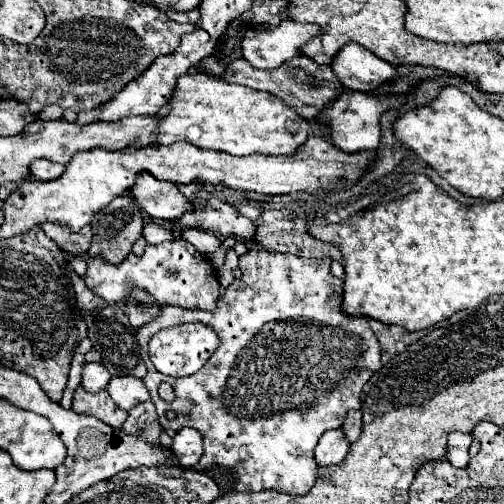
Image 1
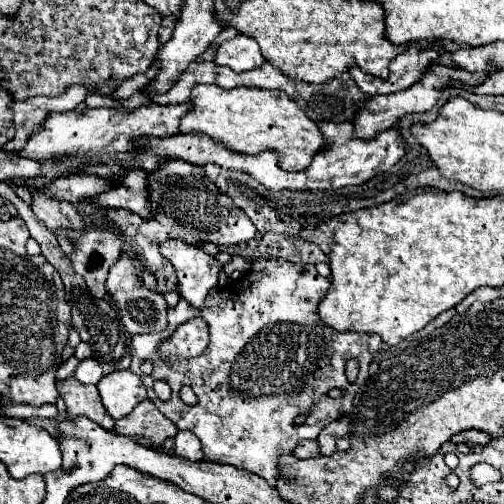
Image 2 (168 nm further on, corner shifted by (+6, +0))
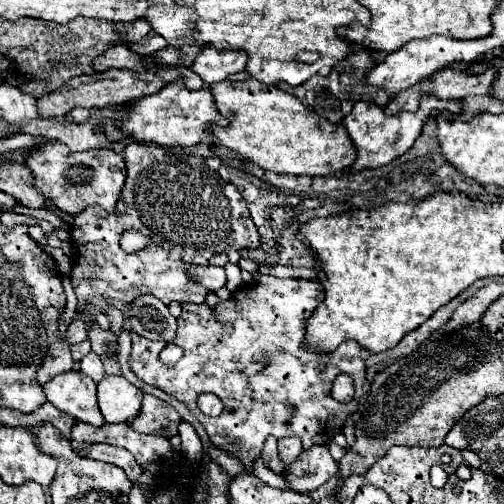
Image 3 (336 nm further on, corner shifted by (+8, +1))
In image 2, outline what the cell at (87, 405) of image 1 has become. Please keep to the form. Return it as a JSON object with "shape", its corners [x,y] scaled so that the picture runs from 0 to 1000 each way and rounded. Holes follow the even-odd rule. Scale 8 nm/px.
{"shape":[[[147,746],[131,750],[123,758],[111,758],[111,766],[131,798],[131,817],[139,825],[167,821],[179,833],[194,837],[210,853],[226,849],[226,829],[210,817],[190,766],[167,766]]]}

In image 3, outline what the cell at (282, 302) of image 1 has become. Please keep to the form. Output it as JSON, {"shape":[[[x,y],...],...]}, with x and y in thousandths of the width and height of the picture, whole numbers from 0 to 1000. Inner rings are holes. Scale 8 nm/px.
{"shape":[[[520,546],[512,562],[468,573],[460,589],[437,597],[429,613],[417,613],[409,601],[361,601],[353,661],[341,677],[365,692],[361,712],[341,728],[325,724],[317,716],[317,696],[329,681],[286,673],[262,657],[258,732],[286,760],[369,800],[405,843],[417,875],[468,903],[488,935],[500,938],[500,915],[516,907],[520,879],[532,863],[548,871],[587,863],[599,871],[603,895],[611,895],[619,883],[655,879],[659,867],[679,855],[690,823],[710,815],[710,792],[726,748],[710,681],[687,677],[647,704],[627,704],[599,688],[607,637],[635,597],[643,597],[643,569],[631,558]],[[675,740],[702,752],[706,784],[694,800],[671,800],[655,784],[659,756]],[[397,780],[433,784],[444,800],[444,815],[433,827],[409,827],[389,804]],[[651,851],[655,875],[623,875]]]}

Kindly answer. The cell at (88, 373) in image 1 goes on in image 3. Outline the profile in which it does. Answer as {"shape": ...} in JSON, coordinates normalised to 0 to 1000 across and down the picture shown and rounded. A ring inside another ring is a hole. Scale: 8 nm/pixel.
{"shape":[[[179,696],[163,716],[163,740],[171,740],[183,756],[190,756],[190,760],[198,760],[206,748],[210,748],[210,740],[206,740],[206,728],[202,728],[202,716],[198,716],[198,708],[187,700],[187,696]]]}

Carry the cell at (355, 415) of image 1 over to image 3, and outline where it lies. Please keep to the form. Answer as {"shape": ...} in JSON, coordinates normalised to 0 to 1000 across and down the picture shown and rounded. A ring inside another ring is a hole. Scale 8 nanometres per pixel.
{"shape":[[[623,883],[595,899],[583,919],[563,931],[571,970],[587,978],[615,978],[643,962],[671,935],[667,915],[651,899],[651,883]]]}

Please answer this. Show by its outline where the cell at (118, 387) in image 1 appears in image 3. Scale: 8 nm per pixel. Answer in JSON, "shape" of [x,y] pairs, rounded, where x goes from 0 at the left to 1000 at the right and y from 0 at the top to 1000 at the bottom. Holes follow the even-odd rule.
{"shape":[[[210,748],[194,760],[194,804],[210,839],[262,839],[278,819],[282,776],[238,748]]]}

